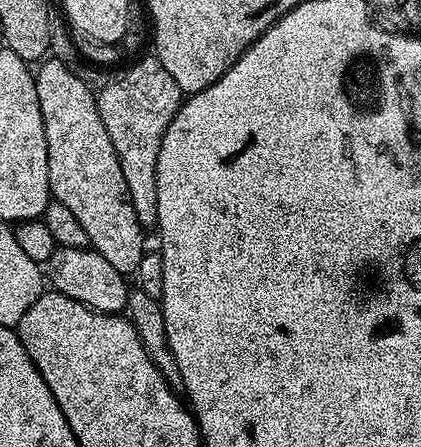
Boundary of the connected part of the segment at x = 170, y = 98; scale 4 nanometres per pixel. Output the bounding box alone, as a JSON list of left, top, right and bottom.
[97,54,185,230]

